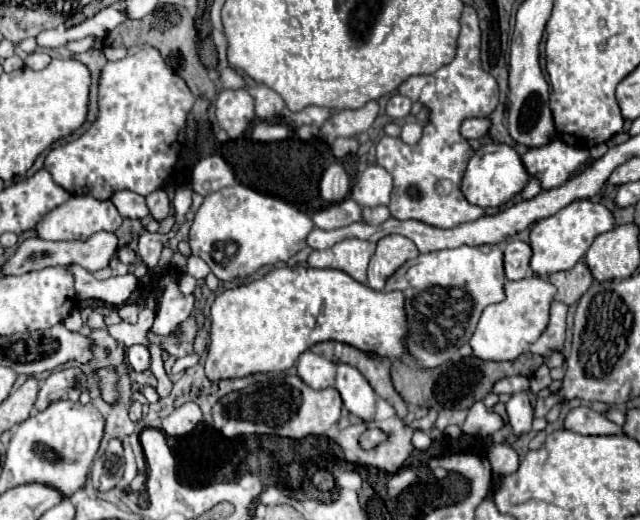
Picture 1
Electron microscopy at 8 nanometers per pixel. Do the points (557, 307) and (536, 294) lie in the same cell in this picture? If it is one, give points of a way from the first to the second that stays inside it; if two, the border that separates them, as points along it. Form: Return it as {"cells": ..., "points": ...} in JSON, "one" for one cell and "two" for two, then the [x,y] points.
{"cells":"two","points":[[528,351],[529,346],[536,342],[545,331],[548,319],[550,318],[550,305],[554,301]]}

